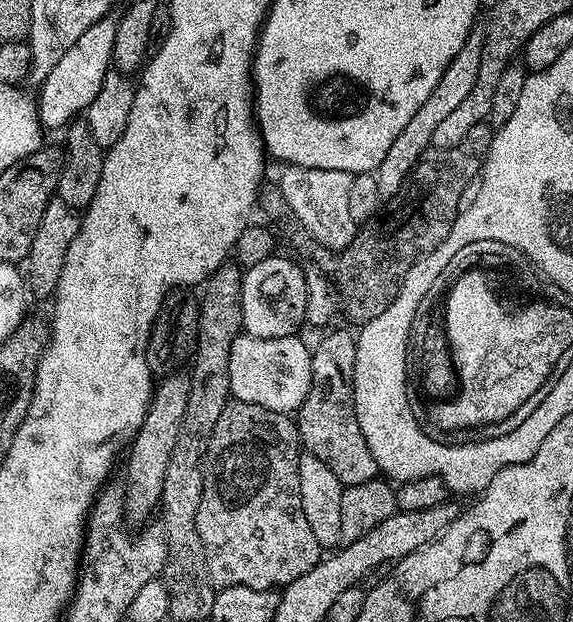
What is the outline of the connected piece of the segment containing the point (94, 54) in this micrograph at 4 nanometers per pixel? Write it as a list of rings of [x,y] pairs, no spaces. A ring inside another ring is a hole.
[[[104,19],[93,23],[73,42],[73,47],[61,55],[60,61],[53,66],[53,71],[43,80],[37,89],[39,123],[44,130],[62,130],[80,115],[86,114],[89,103],[101,91],[105,75],[112,72],[113,39],[115,38],[115,21]]]

